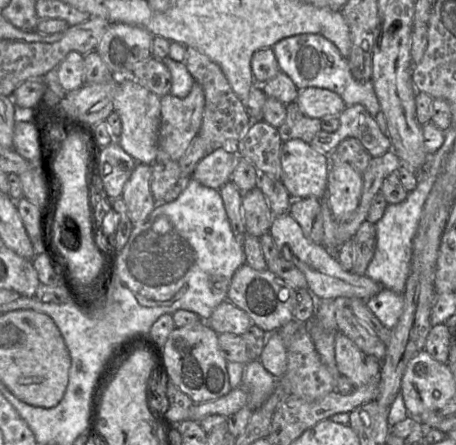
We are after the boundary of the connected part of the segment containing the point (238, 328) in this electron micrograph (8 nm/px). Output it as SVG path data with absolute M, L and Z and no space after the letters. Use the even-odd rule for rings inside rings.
M228 299L221 302L205 321L218 334L243 335L253 324L249 315Z

